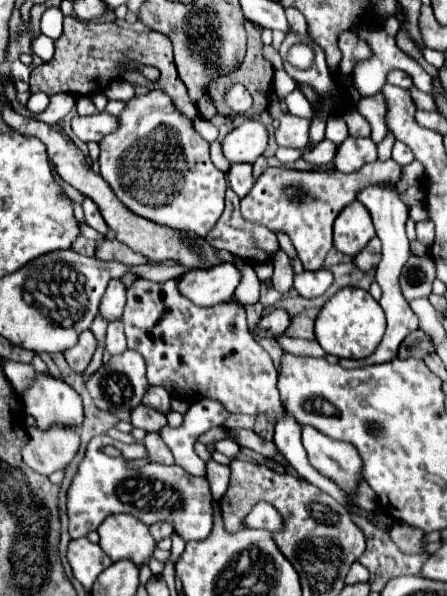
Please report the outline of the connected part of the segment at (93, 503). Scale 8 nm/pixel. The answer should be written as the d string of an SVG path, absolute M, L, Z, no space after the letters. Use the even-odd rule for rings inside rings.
M97 435L89 441L87 453L79 463L79 469L67 489L67 515L69 515L69 535L71 539L85 537L89 531L97 531L97 527L115 513L129 513L141 519L145 525L153 525L157 521L173 523L175 531L185 539L203 539L211 533L213 527L213 507L211 507L211 491L207 479L193 479L177 465L163 465L157 461L149 461L143 471L133 473L125 467L125 459L147 457L147 449L137 445L125 445L109 435ZM103 445L113 445L121 451L123 457L113 459L99 451Z

